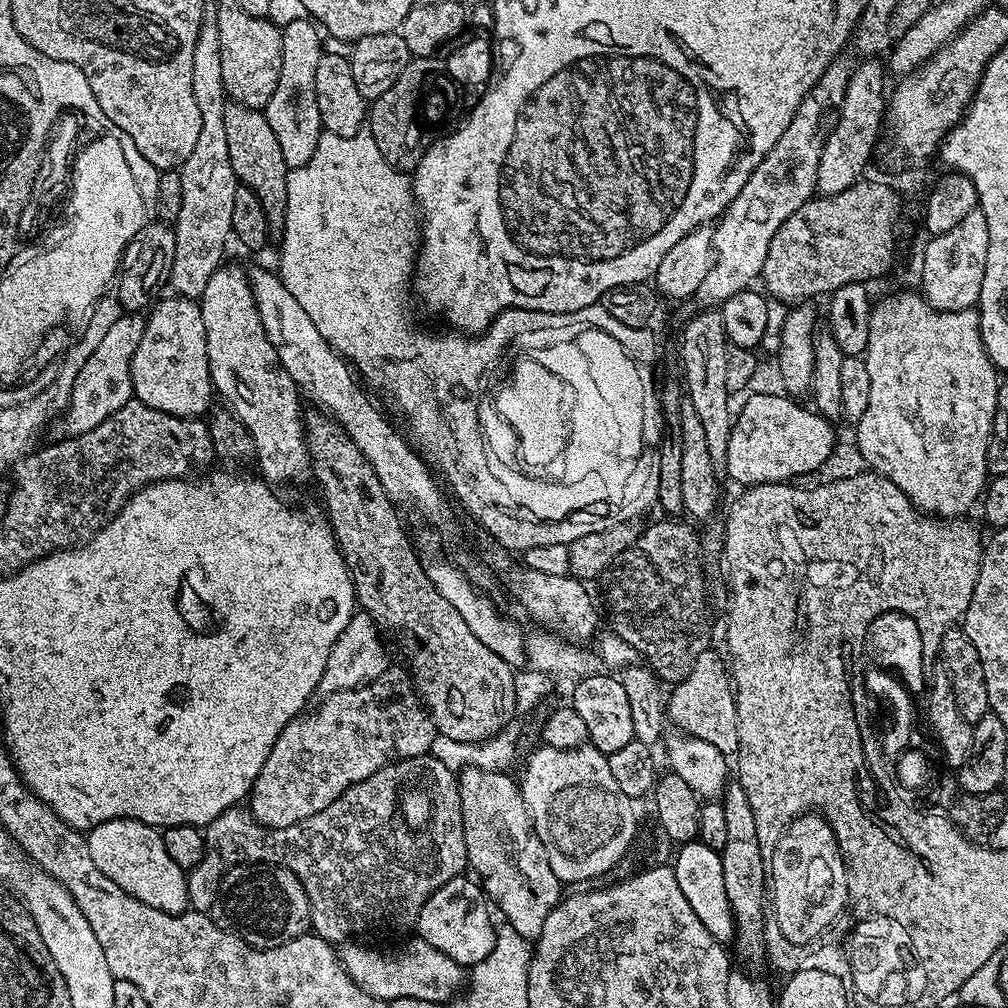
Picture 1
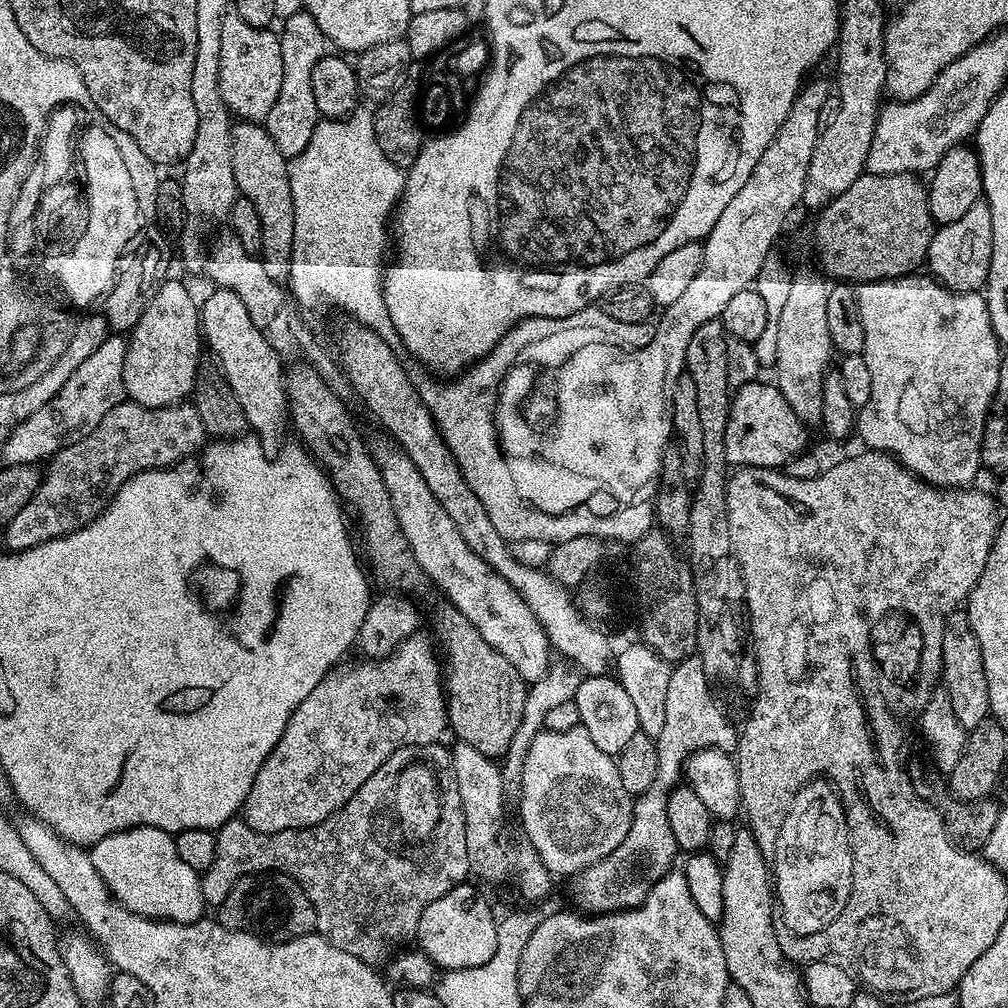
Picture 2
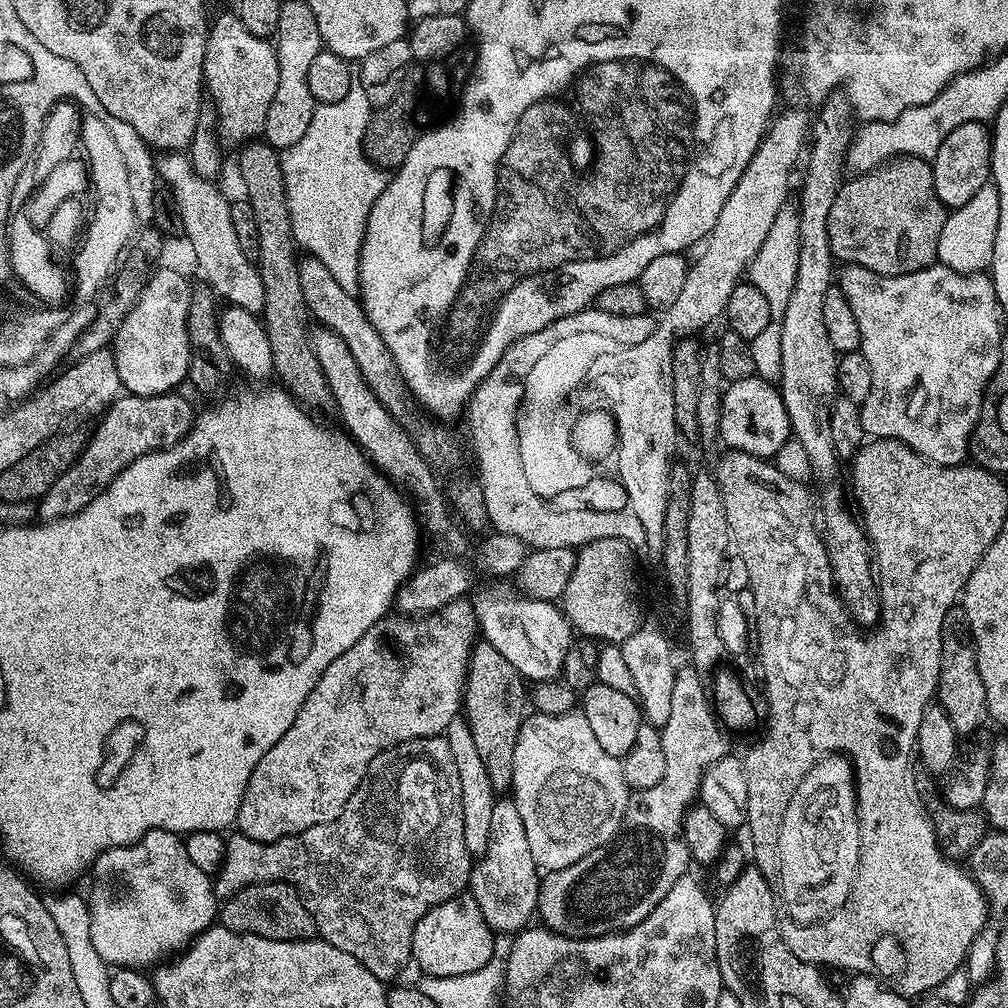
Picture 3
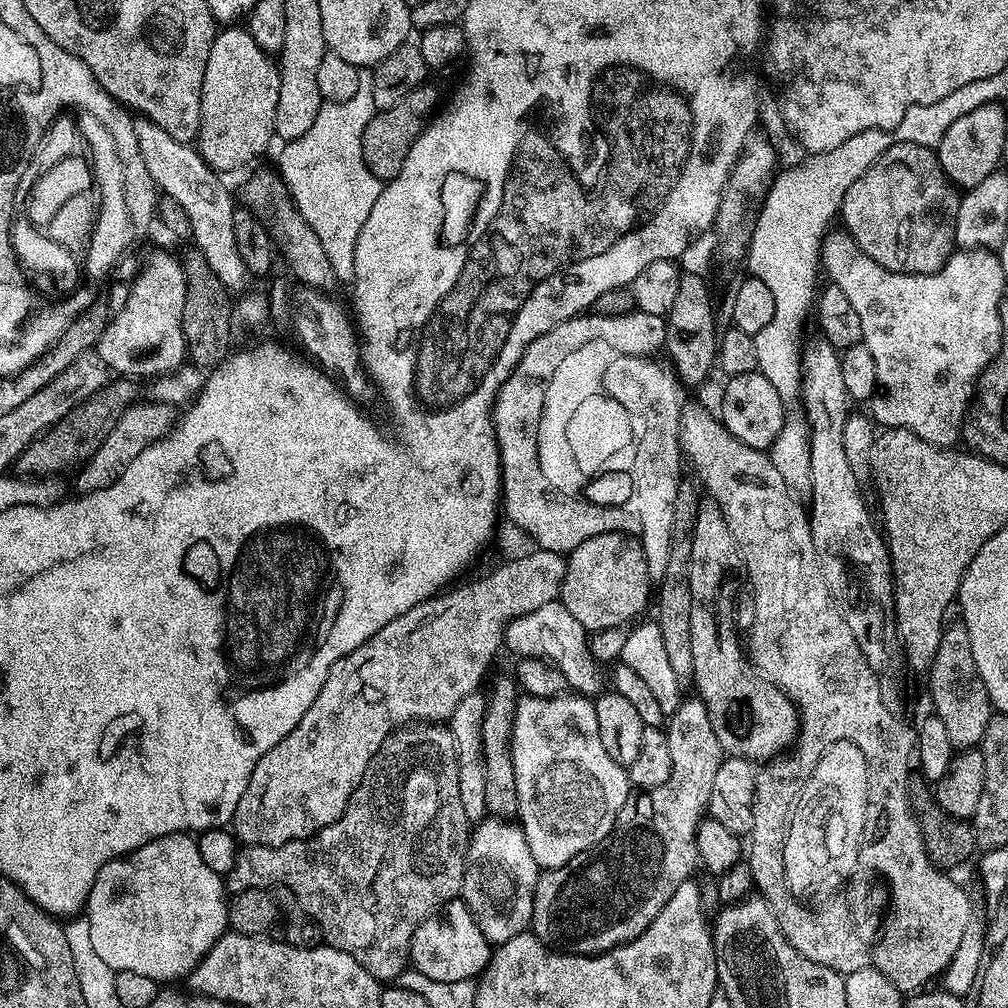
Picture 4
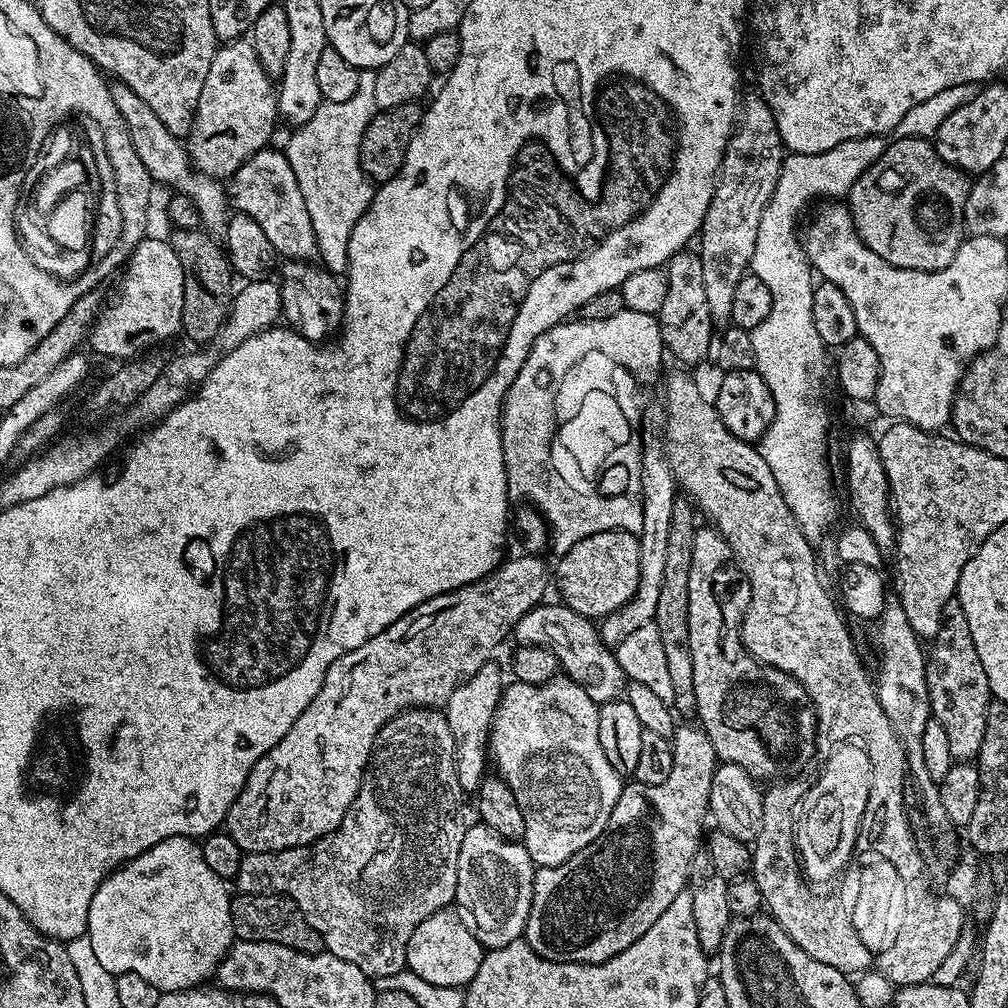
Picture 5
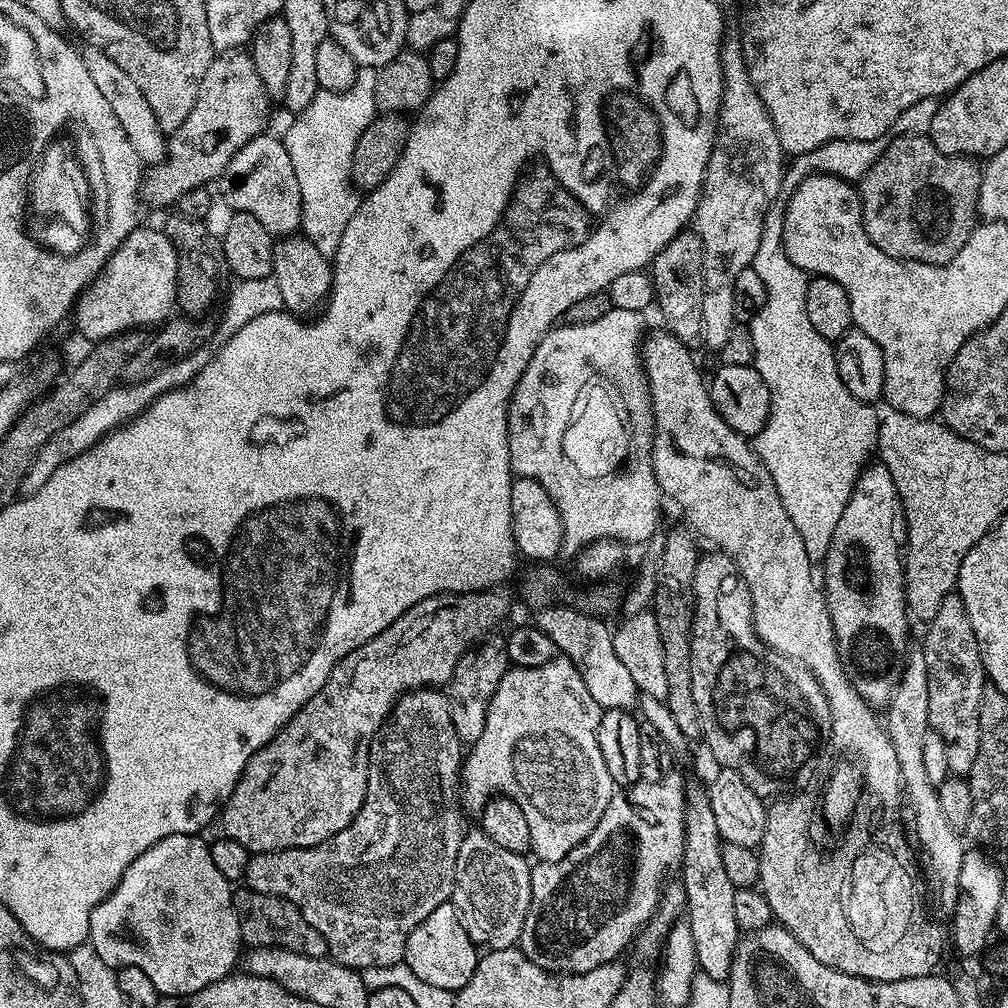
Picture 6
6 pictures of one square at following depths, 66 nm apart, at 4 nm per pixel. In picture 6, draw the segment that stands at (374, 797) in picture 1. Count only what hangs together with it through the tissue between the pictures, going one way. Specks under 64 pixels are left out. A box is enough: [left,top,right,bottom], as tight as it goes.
[243,686,466,968]

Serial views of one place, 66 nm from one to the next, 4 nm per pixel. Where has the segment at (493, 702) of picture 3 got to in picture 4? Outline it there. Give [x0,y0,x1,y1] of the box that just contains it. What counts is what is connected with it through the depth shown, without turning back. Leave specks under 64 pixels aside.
[482,675,520,822]

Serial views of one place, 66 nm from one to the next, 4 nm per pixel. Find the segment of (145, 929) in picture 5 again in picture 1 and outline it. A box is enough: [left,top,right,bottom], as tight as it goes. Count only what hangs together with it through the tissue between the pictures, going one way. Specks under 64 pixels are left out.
[86,820,189,912]

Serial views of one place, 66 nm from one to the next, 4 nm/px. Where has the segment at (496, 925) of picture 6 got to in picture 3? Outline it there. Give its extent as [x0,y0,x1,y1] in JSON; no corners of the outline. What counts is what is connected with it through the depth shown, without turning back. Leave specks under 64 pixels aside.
[470,799,541,934]

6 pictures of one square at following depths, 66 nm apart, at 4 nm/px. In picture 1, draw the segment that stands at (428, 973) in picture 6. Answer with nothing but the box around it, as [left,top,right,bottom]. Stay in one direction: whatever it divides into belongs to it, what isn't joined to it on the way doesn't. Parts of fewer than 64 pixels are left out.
[414,874,497,966]

